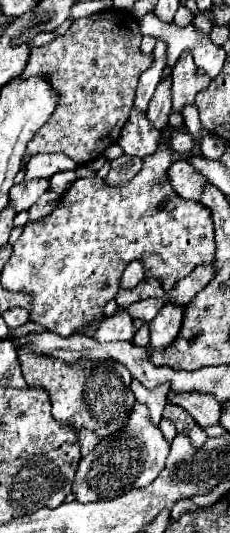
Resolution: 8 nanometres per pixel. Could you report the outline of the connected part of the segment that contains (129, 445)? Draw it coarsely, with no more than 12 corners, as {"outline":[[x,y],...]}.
{"outline":[[133,408],[121,434],[79,462],[77,502],[147,486],[169,442],[149,410]]}

